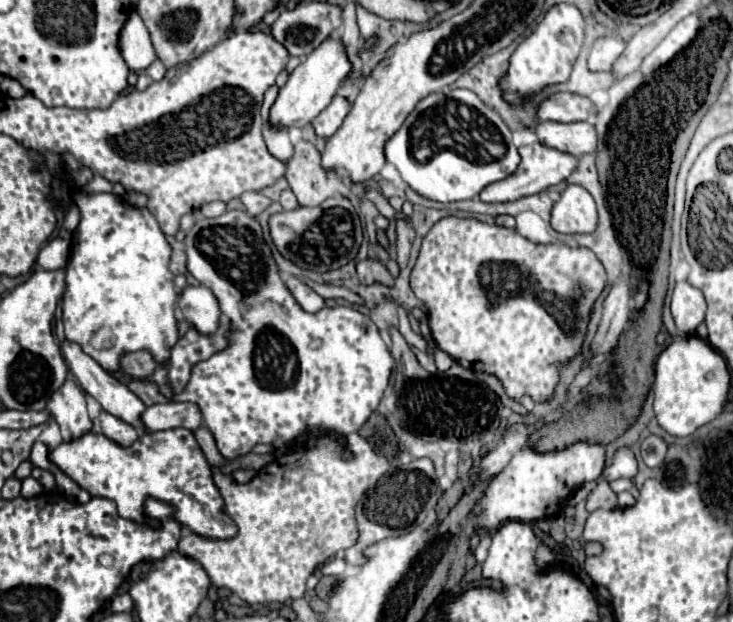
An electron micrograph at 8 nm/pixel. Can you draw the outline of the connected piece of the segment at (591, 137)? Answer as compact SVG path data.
M538 122L534 128L538 140L544 146L568 152L572 156L584 156L596 152L596 130L588 122Z

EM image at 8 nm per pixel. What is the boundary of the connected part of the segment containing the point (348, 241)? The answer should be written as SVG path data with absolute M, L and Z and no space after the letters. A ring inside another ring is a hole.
M344 196L328 198L314 208L298 206L290 212L272 214L268 226L274 246L286 260L318 274L342 268L344 264L354 260L362 242L362 226L358 214L350 200Z

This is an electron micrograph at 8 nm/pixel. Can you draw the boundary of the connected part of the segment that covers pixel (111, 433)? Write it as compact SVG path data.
M104 410L94 418L92 432L104 434L106 438L118 442L120 446L130 446L138 438L138 432L136 432L134 426L122 422L120 418L116 418L116 416L112 416L112 414L104 412Z

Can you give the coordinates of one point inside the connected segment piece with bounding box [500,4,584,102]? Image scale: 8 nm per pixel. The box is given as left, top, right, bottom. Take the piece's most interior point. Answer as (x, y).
(547, 56)

